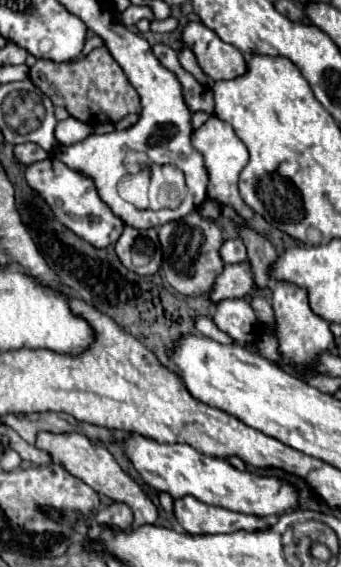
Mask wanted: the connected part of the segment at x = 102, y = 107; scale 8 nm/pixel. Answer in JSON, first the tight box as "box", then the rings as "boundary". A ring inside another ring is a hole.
{"box":[30,46,140,126],"boundary":[[[100,46],[94,48],[84,60],[80,62],[52,62],[52,60],[38,60],[30,68],[30,80],[54,102],[54,92],[62,98],[64,108],[70,116],[78,118],[80,122],[86,122],[90,126],[106,124],[106,122],[118,122],[130,112],[140,112],[138,92],[124,76],[118,62],[110,56],[110,52]]]}

